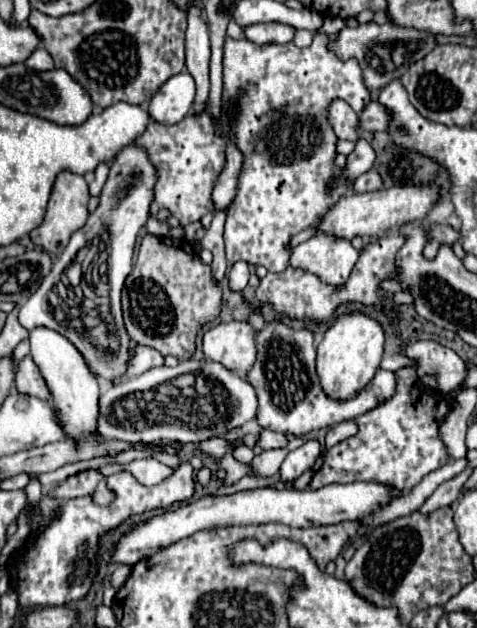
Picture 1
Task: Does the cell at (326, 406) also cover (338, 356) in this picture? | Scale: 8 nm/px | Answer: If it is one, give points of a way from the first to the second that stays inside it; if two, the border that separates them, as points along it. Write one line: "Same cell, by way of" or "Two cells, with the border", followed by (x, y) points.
Two cells, with the border (317, 343), (316, 369), (326, 395), (334, 399), (351, 399), (357, 395), (357, 392), (360, 392), (368, 385), (369, 380), (372, 380), (375, 374)

